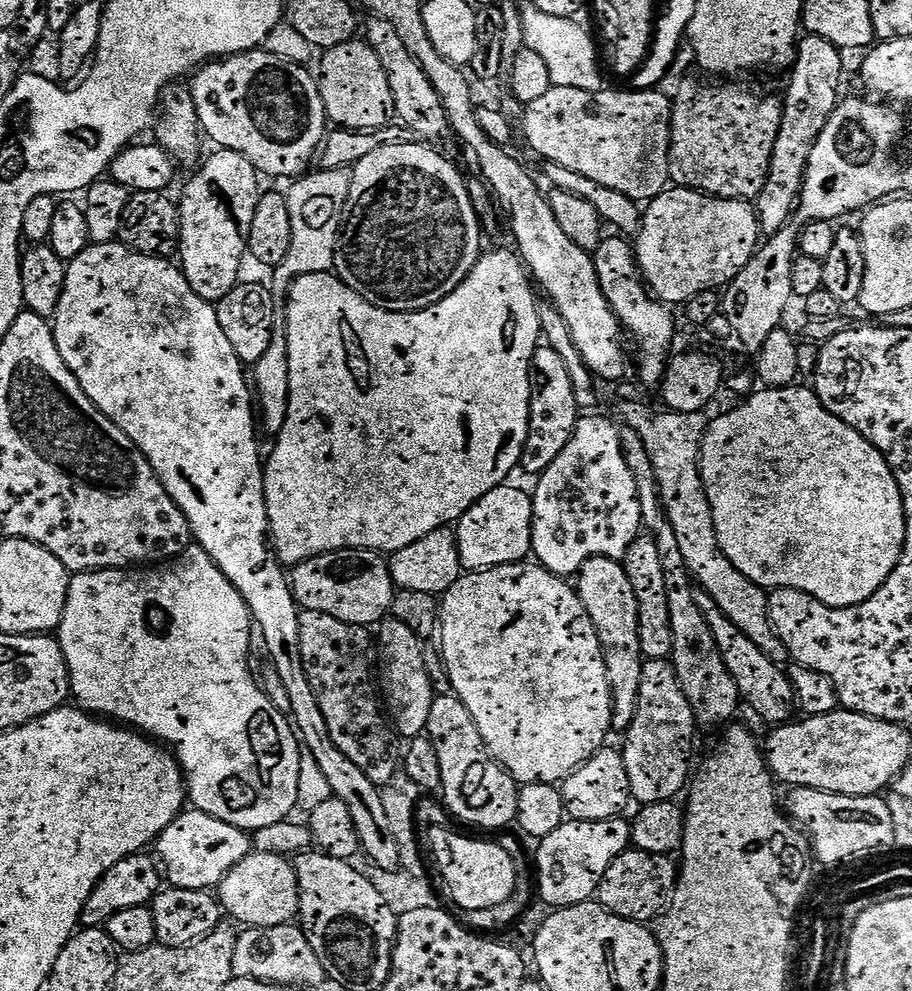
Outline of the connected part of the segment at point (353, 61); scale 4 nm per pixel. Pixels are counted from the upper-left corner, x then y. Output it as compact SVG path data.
M353 38L344 44L339 44L327 49L320 60L320 72L318 71L318 83L322 102L324 103L324 115L333 125L353 130L375 130L391 125L392 115L398 111L396 95L392 92L392 85L388 80L388 71L383 62L371 46L363 39Z

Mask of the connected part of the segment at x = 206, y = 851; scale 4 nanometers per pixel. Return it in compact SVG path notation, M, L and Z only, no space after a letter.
M185 810L176 816L174 822L170 822L170 826L166 826L166 830L162 830L160 837L154 841L155 848L158 860L160 855L160 860L164 863L162 872L167 883L173 888L186 890L215 889L222 882L222 878L226 878L226 874L230 874L230 870L234 870L234 866L238 866L238 862L242 862L242 858L246 858L253 851L249 833L244 829L235 828L230 826L230 822L222 822L210 814L195 810Z

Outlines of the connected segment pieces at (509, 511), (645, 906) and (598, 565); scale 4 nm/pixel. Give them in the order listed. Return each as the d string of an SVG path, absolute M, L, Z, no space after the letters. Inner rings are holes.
M501 486L490 490L455 525L460 567L468 572L519 564L529 559L532 550L532 497L520 488Z
M637 848L627 849L612 860L602 876L596 895L597 903L618 917L645 923L667 907L678 882L678 866L669 855L652 854Z
M605 556L590 558L578 573L580 601L586 606L586 614L596 627L600 646L604 649L604 665L608 671L608 683L612 698L614 724L617 729L627 729L636 713L640 679L644 669L644 657L640 655L638 638L638 602L634 586L626 574L623 563Z

